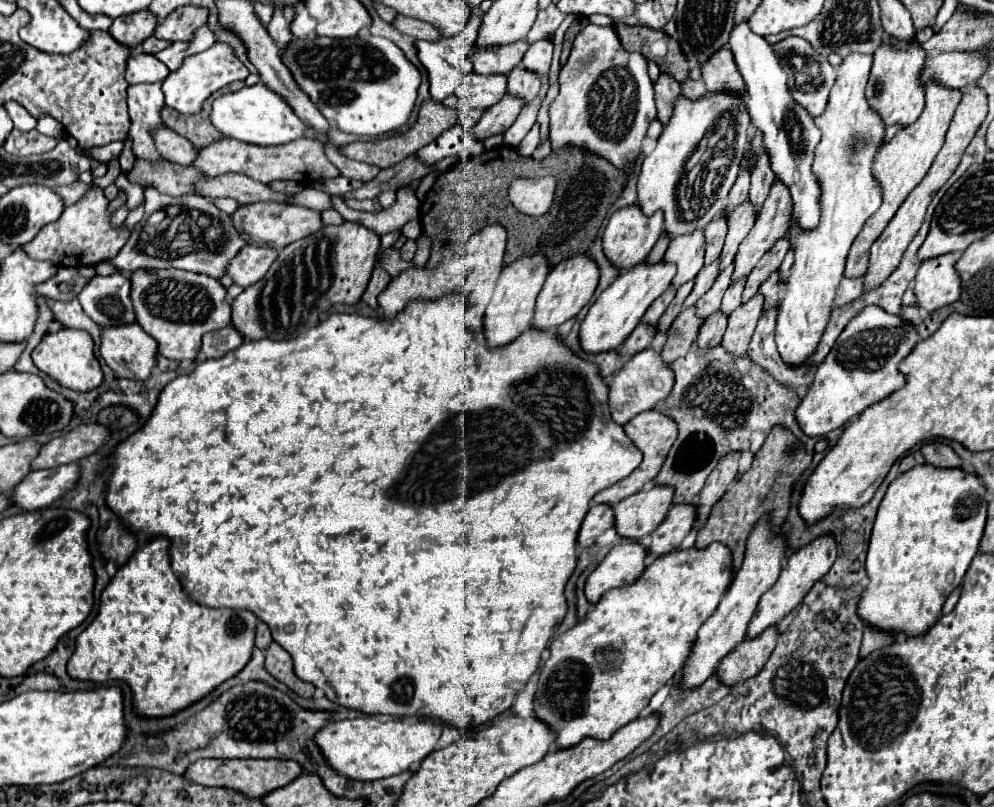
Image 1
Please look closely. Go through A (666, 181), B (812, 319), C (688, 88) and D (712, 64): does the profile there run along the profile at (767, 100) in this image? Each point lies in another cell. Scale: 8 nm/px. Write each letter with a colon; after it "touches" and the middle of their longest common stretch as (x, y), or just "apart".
A: touches (749, 115)
B: touches (817, 180)
C: apart
D: touches (738, 70)

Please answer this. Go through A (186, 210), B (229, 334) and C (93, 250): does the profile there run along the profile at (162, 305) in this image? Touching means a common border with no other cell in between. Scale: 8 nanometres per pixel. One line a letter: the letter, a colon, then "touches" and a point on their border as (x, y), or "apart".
A: touches (176, 268)
B: touches (208, 332)
C: apart

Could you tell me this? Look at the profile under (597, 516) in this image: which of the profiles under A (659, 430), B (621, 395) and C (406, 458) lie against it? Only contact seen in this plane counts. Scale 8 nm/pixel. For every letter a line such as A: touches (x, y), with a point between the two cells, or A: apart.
A: touches (602, 503)
B: apart
C: touches (580, 525)

